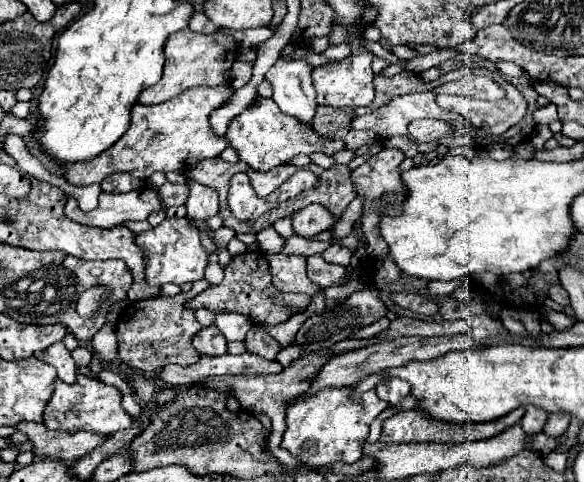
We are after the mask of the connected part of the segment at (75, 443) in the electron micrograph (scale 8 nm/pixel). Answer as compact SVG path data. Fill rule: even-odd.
M20 422L16 424L16 430L22 432L32 442L30 452L34 454L36 460L50 458L50 460L70 462L90 452L94 446L102 444L102 440L106 438L92 432L76 432L76 434L54 432L54 430L46 430L46 426L38 422Z

